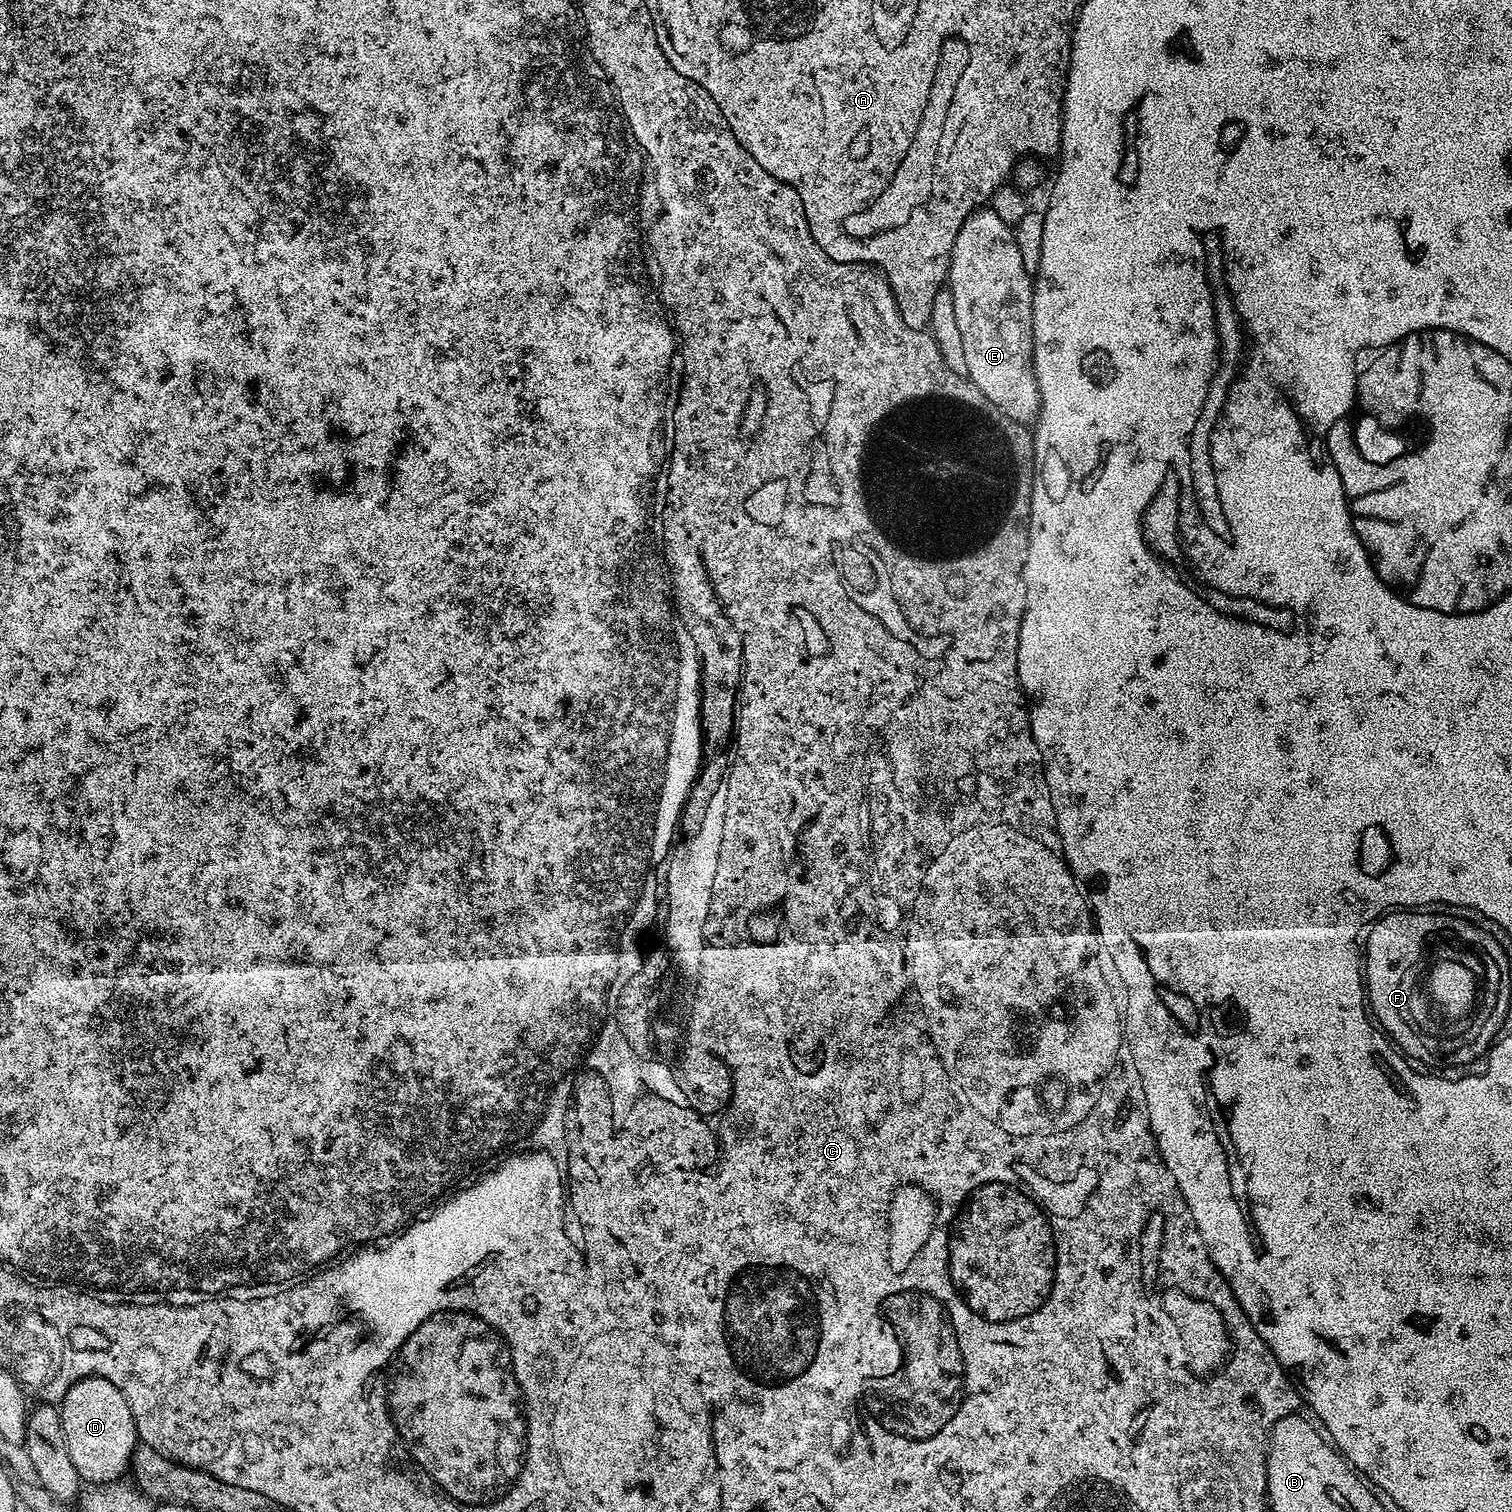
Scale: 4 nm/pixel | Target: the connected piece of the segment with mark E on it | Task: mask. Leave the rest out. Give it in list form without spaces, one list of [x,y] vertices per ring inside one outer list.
[[[991,207],[971,212],[954,238],[946,287],[953,295],[955,321],[962,334],[965,373],[1002,414],[1028,426],[1040,414],[1040,391],[1032,368],[1033,273],[1026,270],[1013,225],[1002,222]]]

